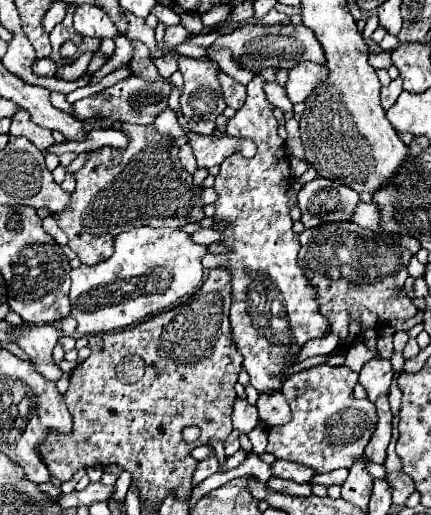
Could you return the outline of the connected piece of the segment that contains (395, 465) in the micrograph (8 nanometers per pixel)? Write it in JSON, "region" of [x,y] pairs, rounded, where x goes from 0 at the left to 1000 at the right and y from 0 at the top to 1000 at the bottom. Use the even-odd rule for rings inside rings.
{"region":[[[926,806],[914,810],[910,816],[910,849],[898,870],[898,885],[891,897],[891,905],[896,911],[896,918],[905,920],[916,915],[926,915],[933,911],[933,901],[926,885],[919,880],[919,860],[926,849],[923,821],[926,821]]]}

